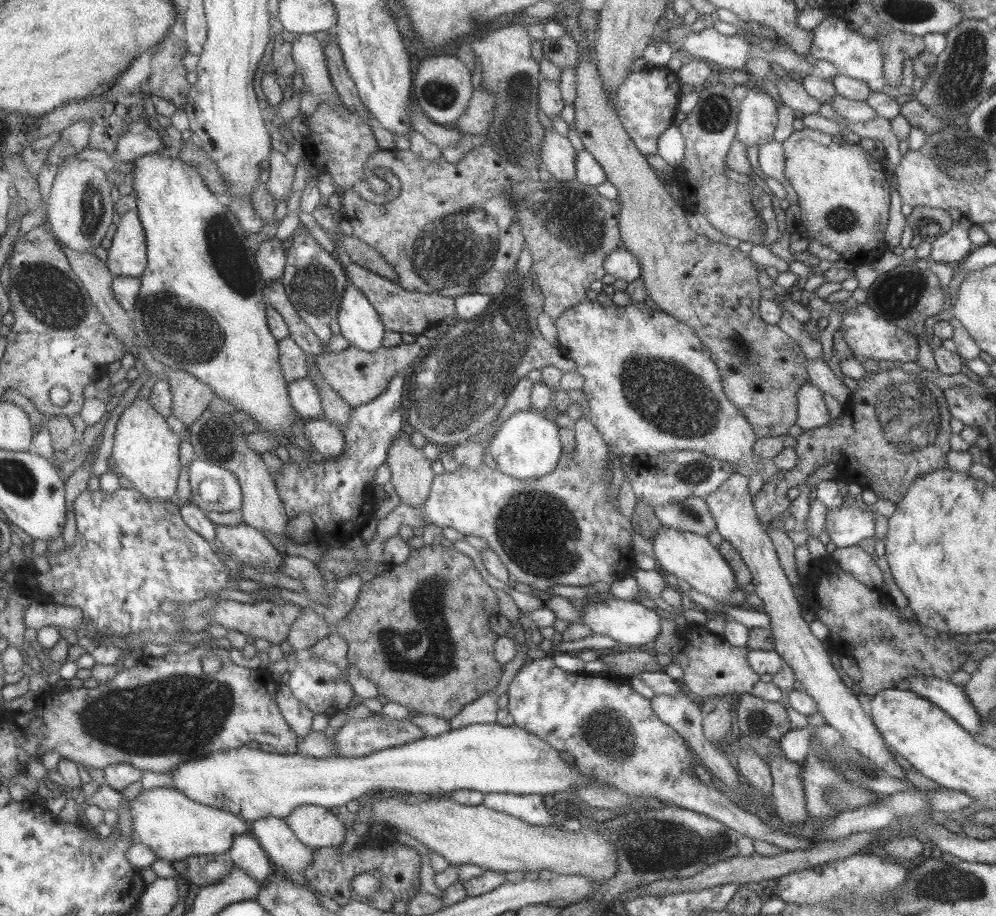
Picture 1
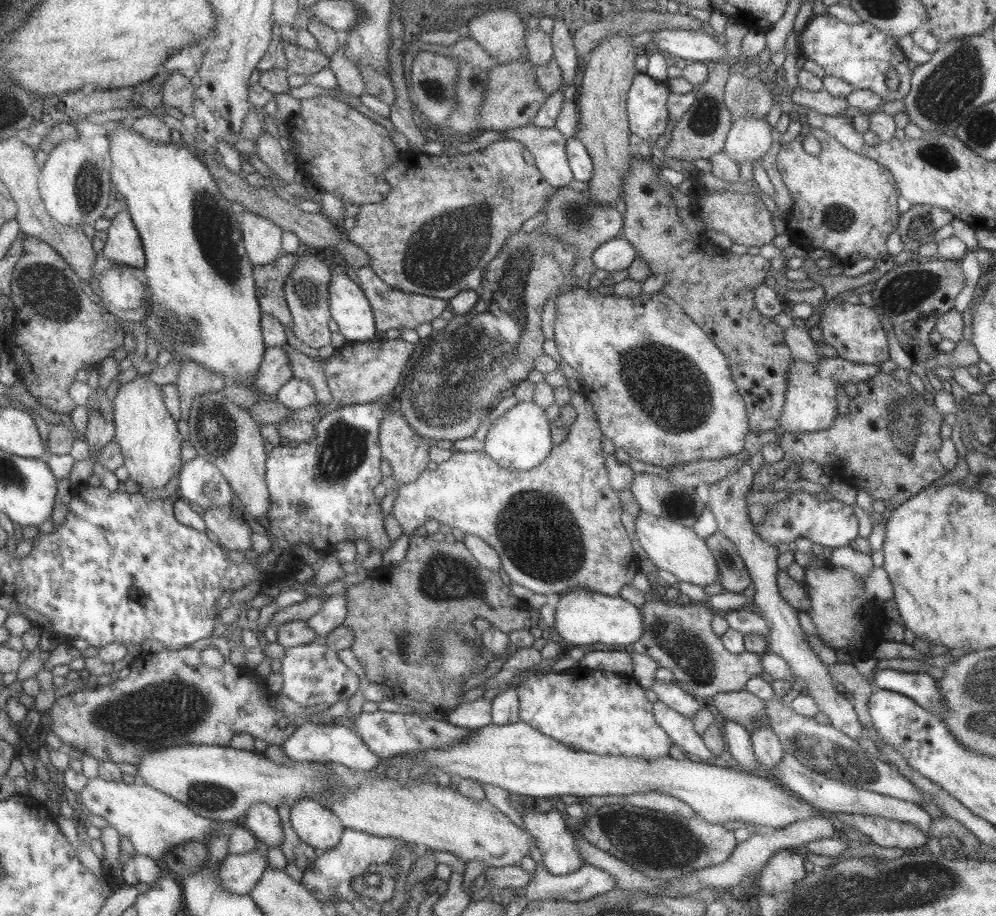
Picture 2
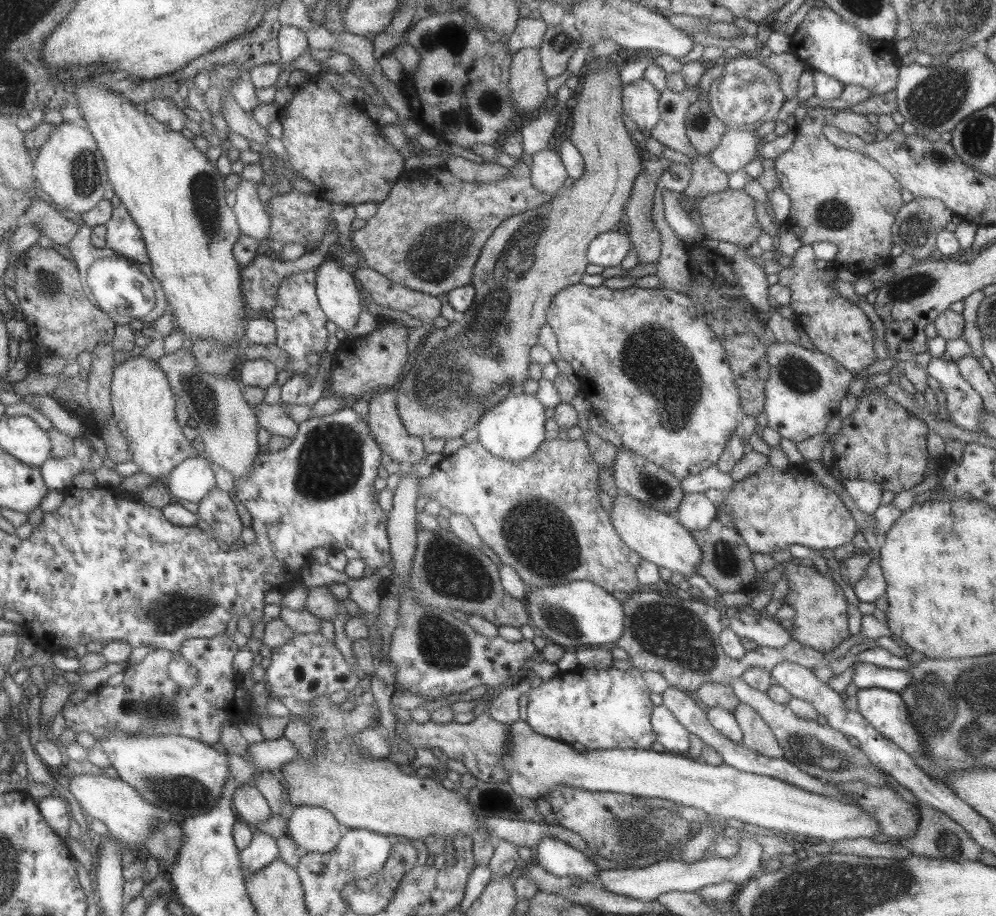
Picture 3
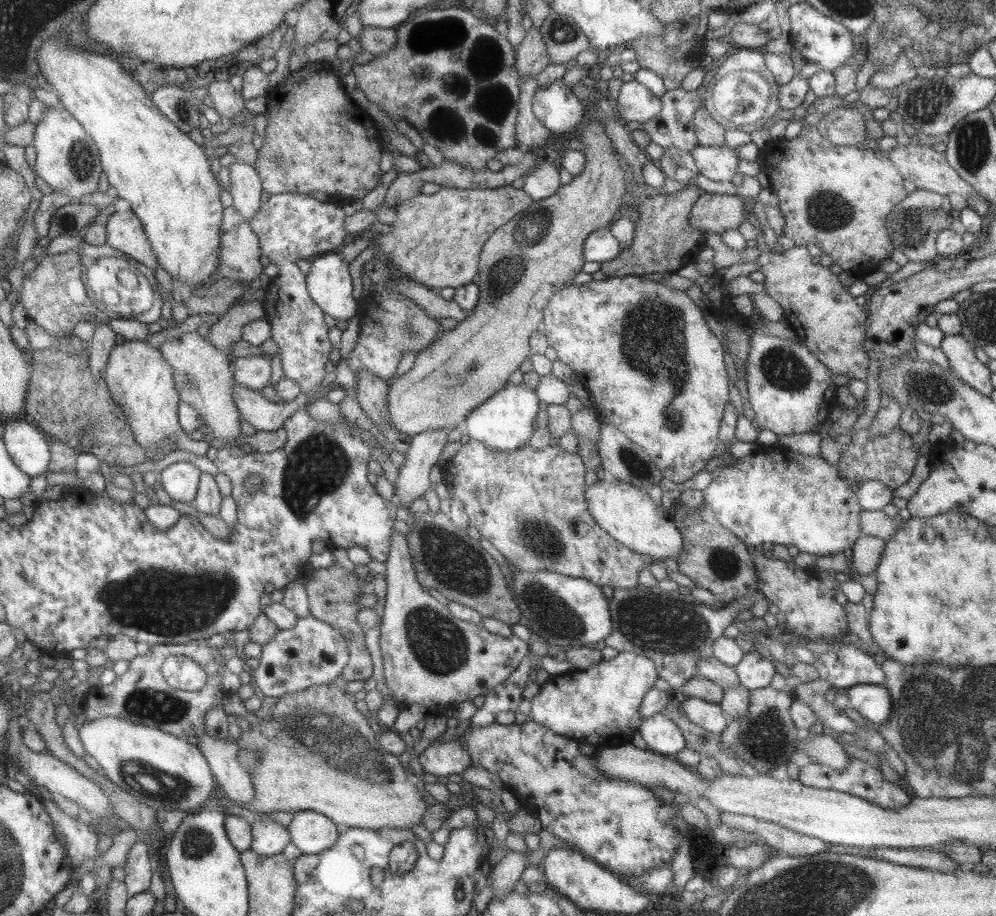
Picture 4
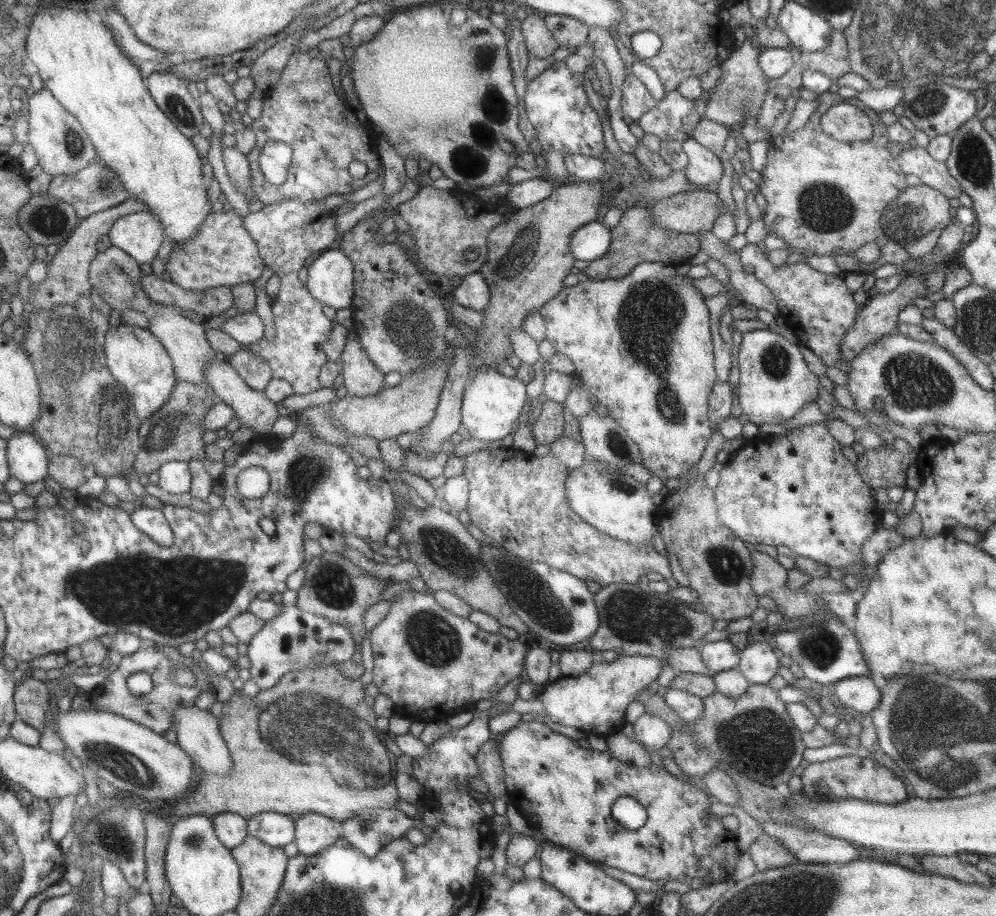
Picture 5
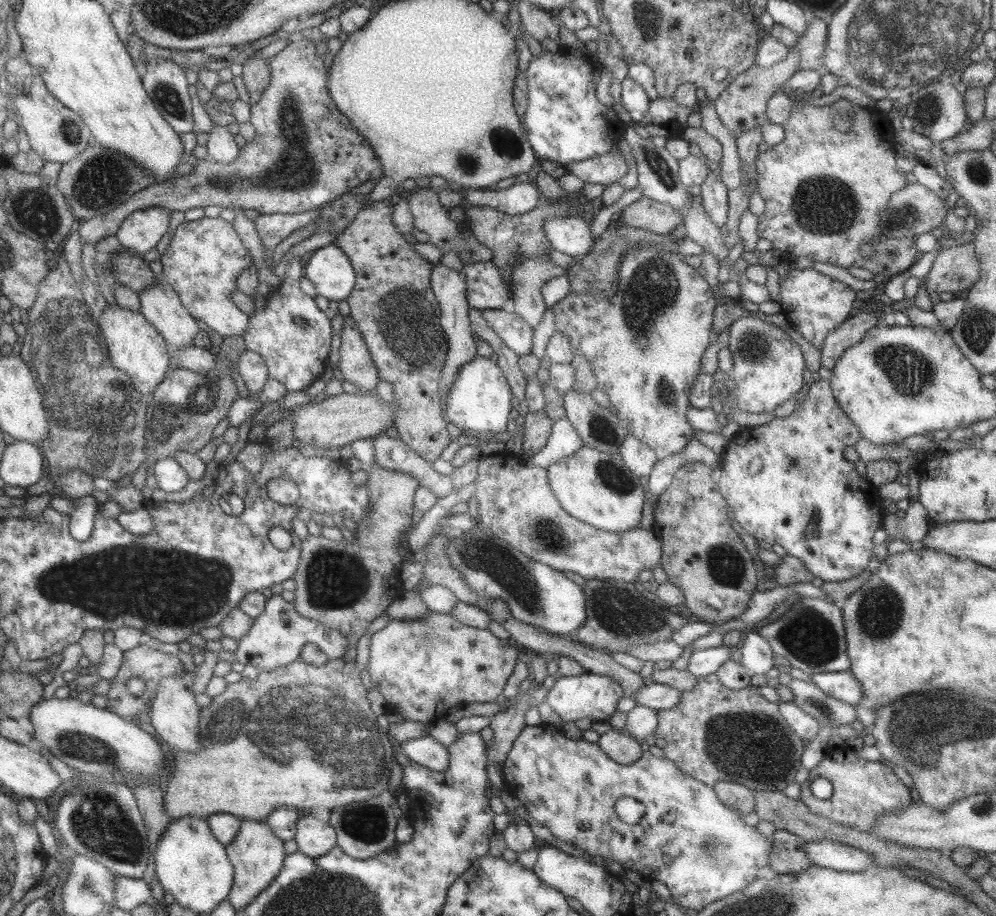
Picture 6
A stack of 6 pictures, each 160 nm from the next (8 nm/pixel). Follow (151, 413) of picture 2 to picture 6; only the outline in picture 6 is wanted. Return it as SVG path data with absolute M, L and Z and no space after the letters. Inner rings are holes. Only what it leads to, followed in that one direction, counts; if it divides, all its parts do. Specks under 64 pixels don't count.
M106 303L106 307L98 316L97 324L106 343L111 366L127 374L134 391L139 392L141 398L148 401L171 366L168 344L139 311L123 308L117 303Z

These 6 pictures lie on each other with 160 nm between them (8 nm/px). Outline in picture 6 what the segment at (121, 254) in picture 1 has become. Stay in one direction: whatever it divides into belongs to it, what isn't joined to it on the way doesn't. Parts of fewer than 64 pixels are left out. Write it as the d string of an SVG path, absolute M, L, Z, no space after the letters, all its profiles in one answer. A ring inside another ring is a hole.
M163 207L134 210L119 225L115 236L123 250L141 256L168 230L171 211Z

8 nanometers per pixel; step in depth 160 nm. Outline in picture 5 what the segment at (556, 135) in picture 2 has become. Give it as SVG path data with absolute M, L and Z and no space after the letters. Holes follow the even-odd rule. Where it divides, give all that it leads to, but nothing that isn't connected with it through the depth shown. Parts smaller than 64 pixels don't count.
M543 176L511 184L504 201L515 210L527 208L536 202L545 200L553 190L553 185Z

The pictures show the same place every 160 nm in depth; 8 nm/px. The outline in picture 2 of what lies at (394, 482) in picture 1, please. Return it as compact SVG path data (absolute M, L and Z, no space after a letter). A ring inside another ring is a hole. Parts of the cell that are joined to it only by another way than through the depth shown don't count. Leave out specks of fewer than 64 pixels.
M396 406L381 417L378 443L382 460L393 470L391 477L399 486L417 480L430 461L427 440L415 434Z

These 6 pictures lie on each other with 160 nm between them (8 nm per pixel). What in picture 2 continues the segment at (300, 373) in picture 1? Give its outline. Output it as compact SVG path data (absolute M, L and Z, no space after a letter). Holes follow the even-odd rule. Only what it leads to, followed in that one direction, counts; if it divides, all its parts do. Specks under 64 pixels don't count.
M283 346L267 347L259 364L259 372L253 380L252 389L260 395L275 395L291 378L293 371L289 367Z

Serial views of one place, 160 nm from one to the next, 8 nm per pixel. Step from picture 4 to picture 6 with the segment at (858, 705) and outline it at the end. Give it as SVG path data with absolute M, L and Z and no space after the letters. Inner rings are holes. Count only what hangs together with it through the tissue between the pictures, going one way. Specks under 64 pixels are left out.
M849 670L841 672L822 672L811 676L812 683L825 694L852 705L859 704L862 698L860 684Z

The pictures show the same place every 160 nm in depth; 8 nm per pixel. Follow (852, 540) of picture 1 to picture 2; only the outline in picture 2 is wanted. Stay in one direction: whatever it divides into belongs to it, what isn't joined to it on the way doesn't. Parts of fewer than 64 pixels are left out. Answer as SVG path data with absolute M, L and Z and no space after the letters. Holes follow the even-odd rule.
M796 490L784 499L766 505L764 512L763 505L760 506L761 524L753 524L752 527L754 533L769 546L776 547L779 542L793 542L795 538L807 538L813 544L825 547L828 552L836 546L848 546L849 542L857 536L857 517L851 505L845 505L836 499L818 500L813 494Z

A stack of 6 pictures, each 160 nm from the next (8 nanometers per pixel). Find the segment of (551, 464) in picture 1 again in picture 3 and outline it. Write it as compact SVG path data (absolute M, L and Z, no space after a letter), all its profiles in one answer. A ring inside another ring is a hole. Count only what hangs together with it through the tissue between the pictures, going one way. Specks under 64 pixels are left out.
M511 394L505 396L495 408L483 412L476 422L477 440L481 446L491 455L513 462L515 460L525 460L536 451L537 446L543 442L543 422L546 420L543 415L544 407L529 394Z

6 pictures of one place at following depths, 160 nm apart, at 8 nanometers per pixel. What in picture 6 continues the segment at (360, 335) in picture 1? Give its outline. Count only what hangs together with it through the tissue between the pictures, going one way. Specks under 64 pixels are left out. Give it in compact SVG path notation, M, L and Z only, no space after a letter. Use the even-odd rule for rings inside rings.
M334 242L315 249L303 261L304 277L310 280L317 295L337 302L347 298L354 285L354 270Z

